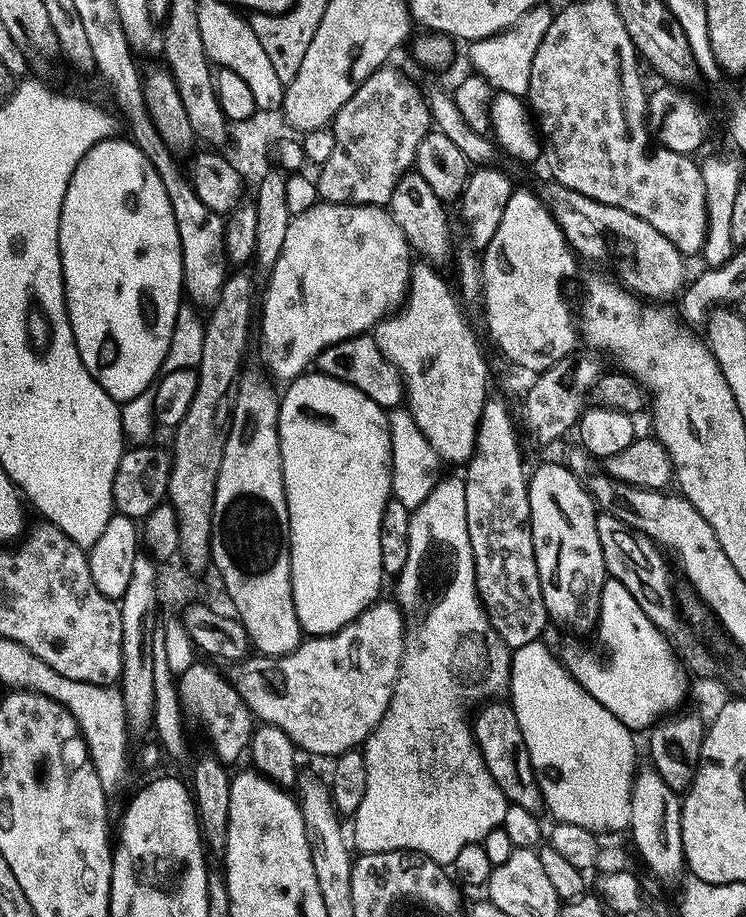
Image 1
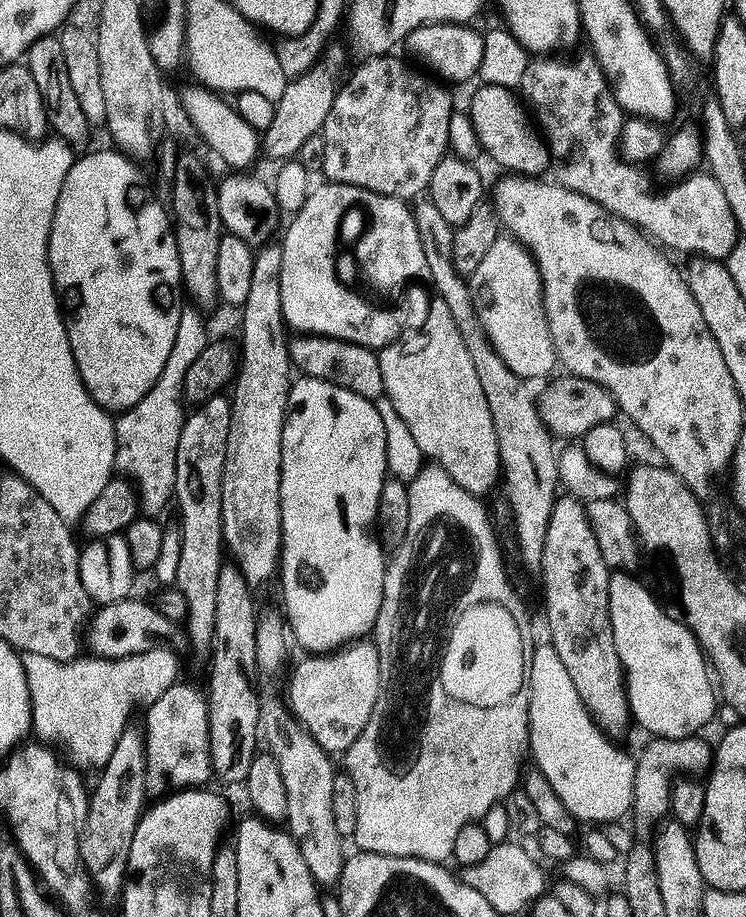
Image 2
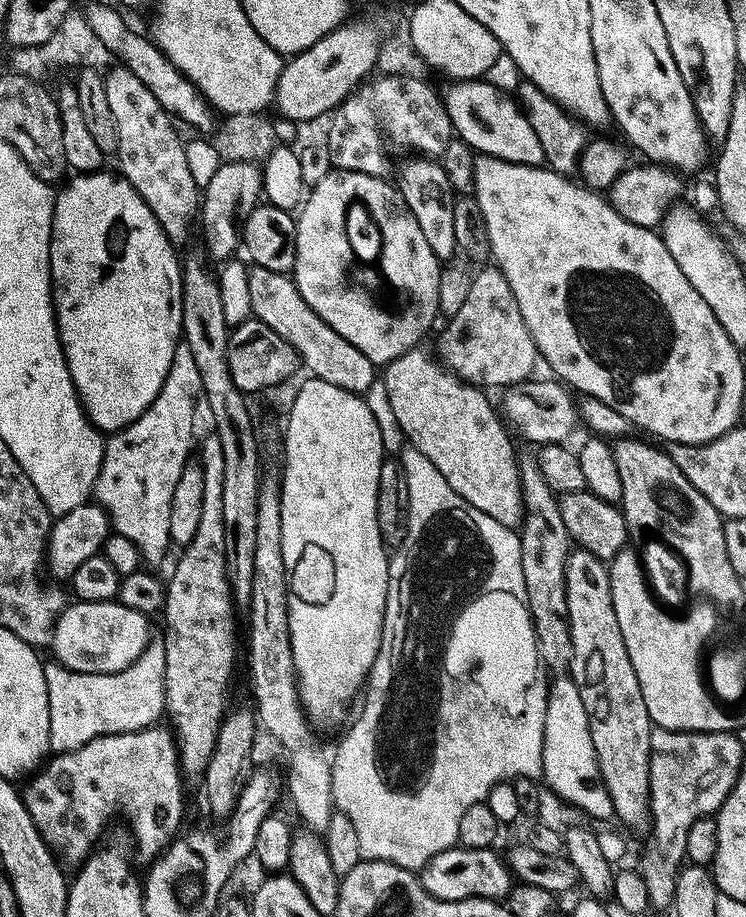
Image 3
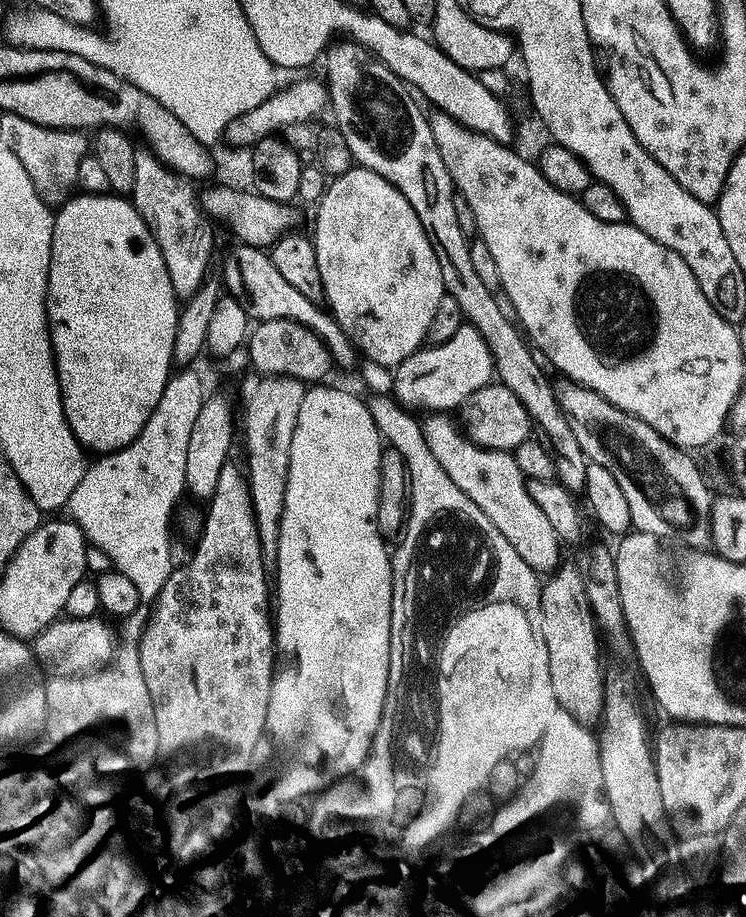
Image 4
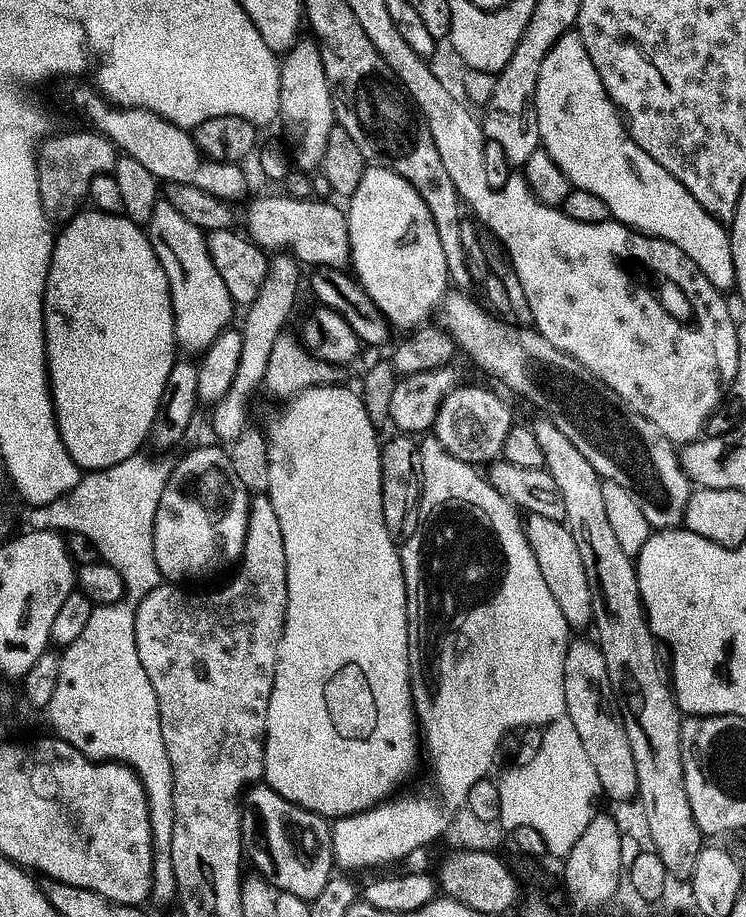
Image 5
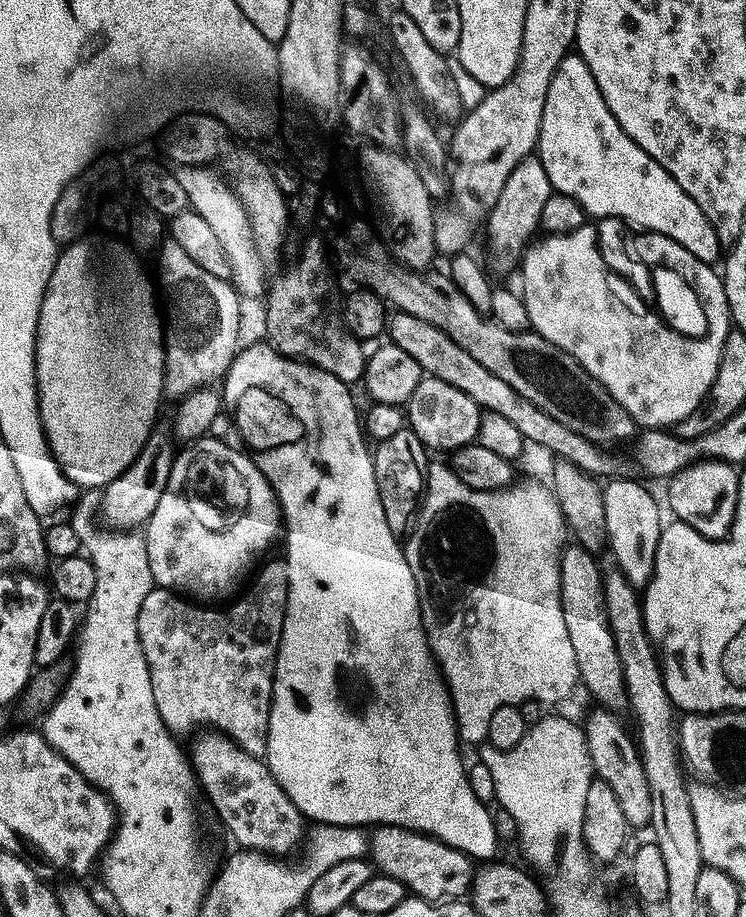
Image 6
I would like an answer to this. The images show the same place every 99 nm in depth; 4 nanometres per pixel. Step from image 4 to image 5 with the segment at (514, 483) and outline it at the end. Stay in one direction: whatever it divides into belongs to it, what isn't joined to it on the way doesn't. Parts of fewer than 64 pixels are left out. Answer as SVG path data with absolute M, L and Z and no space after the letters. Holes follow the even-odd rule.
M529 515L526 520L526 533L537 556L538 566L541 567L542 578L554 594L554 599L558 602L558 607L565 615L570 628L591 629L594 624L592 587L586 574L586 562L582 562L582 550L578 550L578 542L574 542L570 530L564 524L550 522L550 518Z

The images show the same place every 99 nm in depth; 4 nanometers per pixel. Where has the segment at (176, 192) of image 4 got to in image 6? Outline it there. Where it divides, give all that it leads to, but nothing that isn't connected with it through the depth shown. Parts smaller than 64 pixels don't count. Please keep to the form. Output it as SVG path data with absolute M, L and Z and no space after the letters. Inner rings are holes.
M175 242L165 243L158 252L158 258L160 258L160 284L158 280L158 288L162 293L162 312L166 317L164 330L164 387L169 397L180 396L179 398L187 398L193 396L200 388L219 385L219 380L221 383L227 377L232 364L236 361L237 355L242 348L242 343L240 344L240 304L242 305L242 297L229 281L222 278L214 278L214 274L208 273L207 270L202 270L202 266L198 266L198 262L194 262L194 258L190 258L190 254L186 254L186 250L182 250L182 246Z

